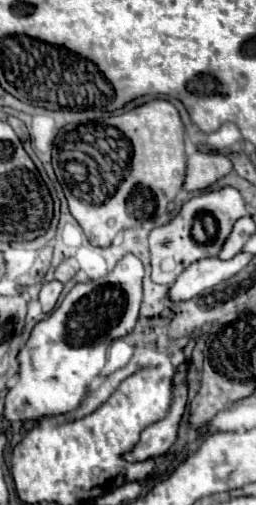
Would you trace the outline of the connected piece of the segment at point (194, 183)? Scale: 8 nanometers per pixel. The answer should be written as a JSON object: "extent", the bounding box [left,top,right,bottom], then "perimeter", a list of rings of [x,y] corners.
{"extent":[183,151,233,191],"perimeter":[[[197,151],[187,157],[183,189],[187,189],[187,191],[207,189],[219,177],[231,173],[231,167],[233,165],[231,165],[229,157],[225,157],[225,155],[211,155],[211,153]]]}

